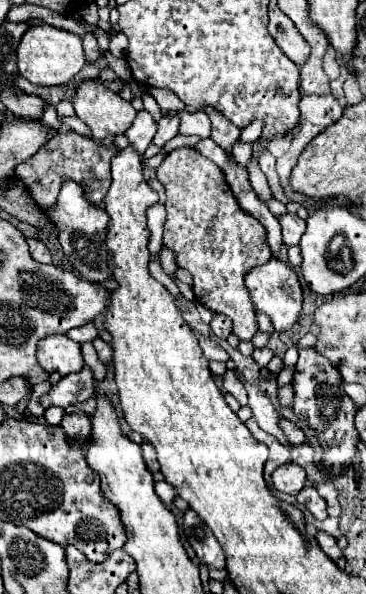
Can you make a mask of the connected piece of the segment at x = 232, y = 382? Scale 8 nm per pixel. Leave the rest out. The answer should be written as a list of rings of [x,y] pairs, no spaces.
[[[229,369],[223,375],[223,391],[231,393],[231,395],[237,395],[239,403],[247,405],[247,397],[245,397],[247,393],[245,393],[245,387],[243,387],[243,383],[241,383],[241,379],[239,379],[239,375],[237,375],[235,369]]]

